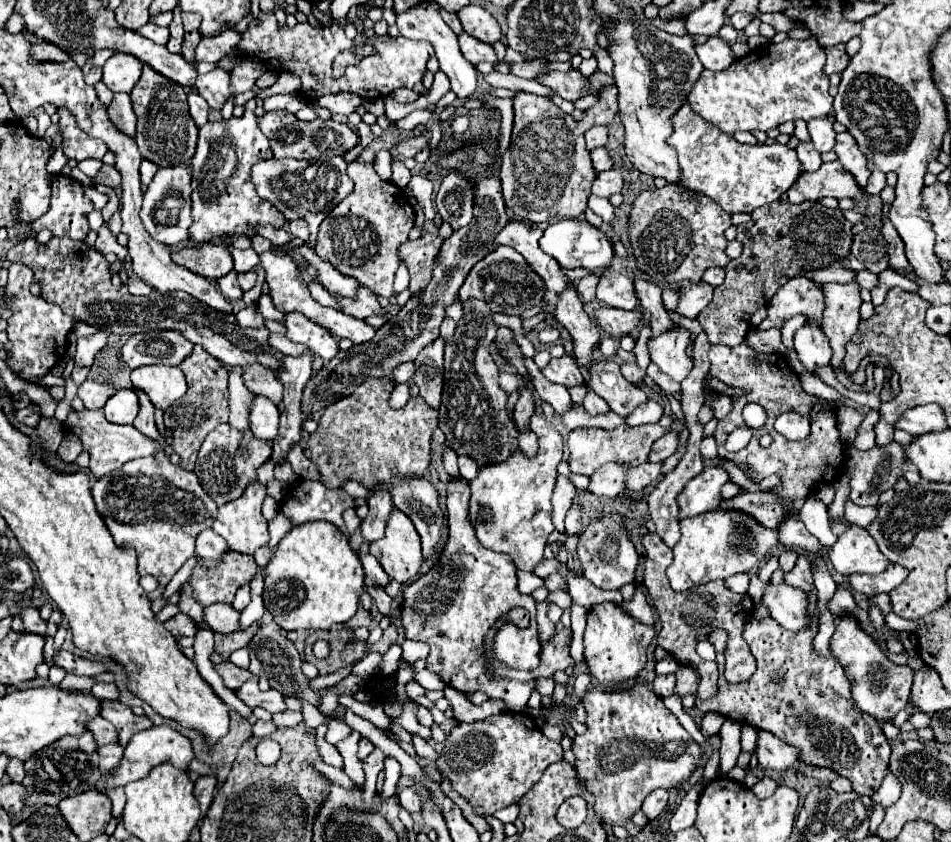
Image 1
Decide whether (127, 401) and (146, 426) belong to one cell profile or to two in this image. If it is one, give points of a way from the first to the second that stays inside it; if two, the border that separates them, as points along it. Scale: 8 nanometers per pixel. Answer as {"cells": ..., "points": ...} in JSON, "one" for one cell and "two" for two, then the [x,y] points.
{"cells":"two","points":[[133,425],[134,420],[136,419],[136,416],[138,416],[140,411],[140,401],[137,395],[137,391]]}

